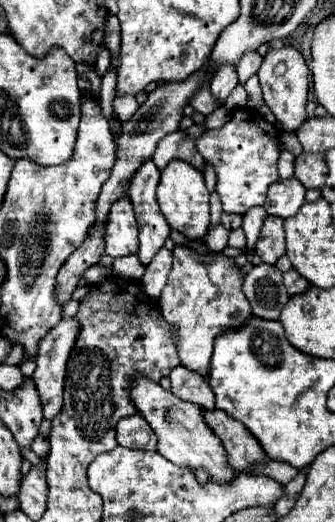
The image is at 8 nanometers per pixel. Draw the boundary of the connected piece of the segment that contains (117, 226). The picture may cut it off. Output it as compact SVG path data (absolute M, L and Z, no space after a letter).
M127 197L113 203L105 233L105 253L111 257L125 257L137 253L137 221Z

